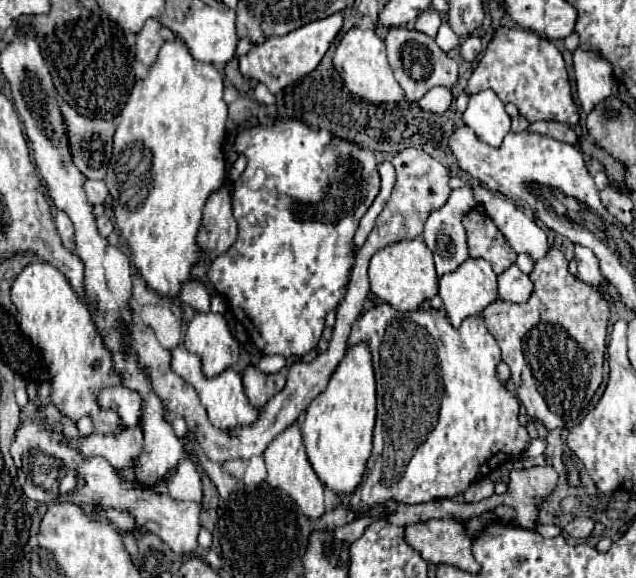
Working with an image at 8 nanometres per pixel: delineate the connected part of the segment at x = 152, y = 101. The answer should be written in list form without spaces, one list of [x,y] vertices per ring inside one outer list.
[[[168,40],[162,44],[154,64],[148,68],[148,76],[140,78],[122,110],[120,120],[116,122],[116,134],[114,134],[114,150],[112,150],[112,160],[108,166],[108,174],[106,174],[106,184],[110,188],[110,196],[114,200],[114,214],[116,214],[116,224],[120,234],[128,240],[128,246],[132,250],[132,260],[140,272],[140,276],[146,280],[146,284],[156,290],[162,296],[176,296],[180,290],[180,284],[186,282],[190,278],[190,268],[202,258],[198,246],[196,246],[196,232],[200,228],[202,222],[202,210],[206,206],[206,200],[210,198],[210,194],[214,194],[216,190],[220,190],[220,186],[226,180],[226,162],[224,162],[224,152],[222,152],[222,144],[224,144],[224,136],[226,136],[226,112],[228,106],[222,98],[224,92],[224,78],[222,74],[216,70],[216,66],[212,64],[202,64],[196,62],[188,50],[188,46],[180,40]]]

